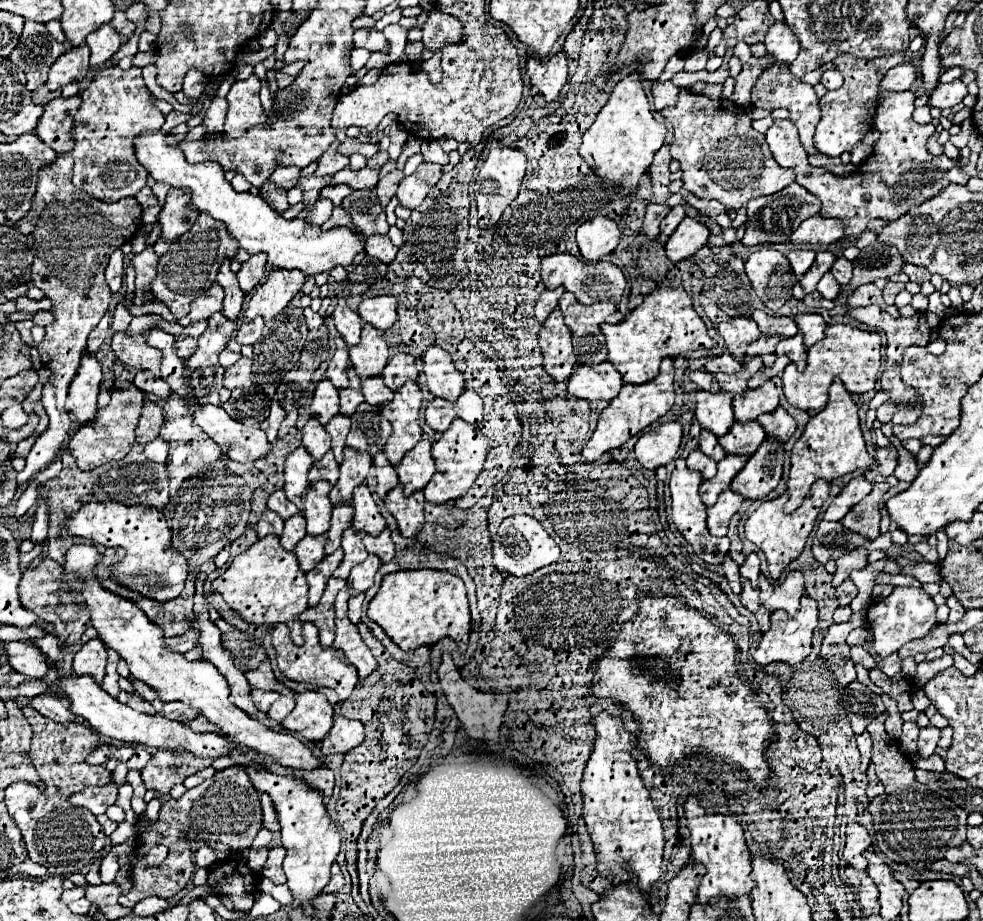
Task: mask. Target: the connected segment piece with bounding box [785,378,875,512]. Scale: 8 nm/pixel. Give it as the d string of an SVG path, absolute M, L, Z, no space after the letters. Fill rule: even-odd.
M833 380L829 388L829 402L827 406L817 412L805 426L805 432L793 446L793 456L791 456L791 472L787 480L787 494L789 500L785 504L785 512L793 512L795 508L801 506L805 500L811 484L817 478L825 478L827 482L853 472L857 468L869 468L873 466L873 456L865 448L865 440L859 428L859 418L857 418L857 404L853 402L851 394L845 390L841 380Z

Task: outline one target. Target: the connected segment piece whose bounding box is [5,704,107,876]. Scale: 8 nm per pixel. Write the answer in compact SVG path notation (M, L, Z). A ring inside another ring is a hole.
M31 704L23 706L21 712L33 728L31 750L27 752L31 764L39 774L39 784L33 782L13 782L5 790L5 804L11 818L19 826L29 858L49 870L49 874L71 874L81 872L103 848L105 834L97 818L89 810L67 810L71 808L69 796L93 784L105 784L107 774L83 774L77 764L85 762L87 754L101 744L101 738L83 724L57 724L41 716Z

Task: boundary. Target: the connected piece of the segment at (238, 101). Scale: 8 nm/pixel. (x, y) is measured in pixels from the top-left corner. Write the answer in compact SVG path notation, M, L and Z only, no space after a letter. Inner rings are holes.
M251 74L247 80L237 80L227 94L227 118L225 118L225 134L231 138L239 138L251 126L265 122L265 110L259 100L259 78Z

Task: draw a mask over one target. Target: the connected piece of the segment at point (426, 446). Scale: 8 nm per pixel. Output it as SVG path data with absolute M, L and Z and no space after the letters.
M423 438L413 450L409 450L403 460L397 464L399 484L405 488L405 494L423 490L435 472L435 462L431 458L431 442Z

